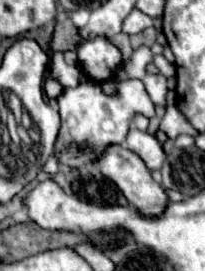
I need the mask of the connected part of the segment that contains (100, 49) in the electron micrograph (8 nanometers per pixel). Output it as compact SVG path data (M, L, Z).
M101 37L81 43L77 49L77 55L87 77L95 83L111 79L113 71L121 63L119 49Z

